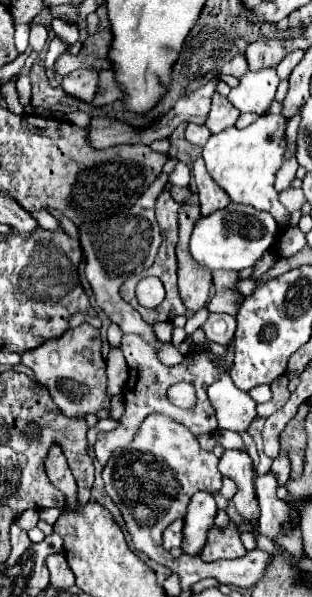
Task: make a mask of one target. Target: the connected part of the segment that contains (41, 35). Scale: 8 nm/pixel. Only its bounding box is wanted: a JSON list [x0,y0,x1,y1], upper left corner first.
[29,23,48,52]

